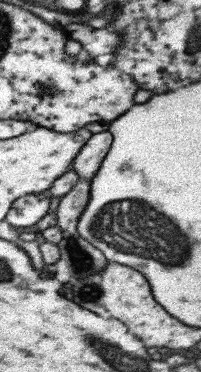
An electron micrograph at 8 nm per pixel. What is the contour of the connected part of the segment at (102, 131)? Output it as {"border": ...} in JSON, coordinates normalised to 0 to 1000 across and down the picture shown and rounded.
{"border":[[[522,341],[468,344],[468,358],[428,376],[353,444],[398,478],[453,487],[557,382],[562,363]]]}

